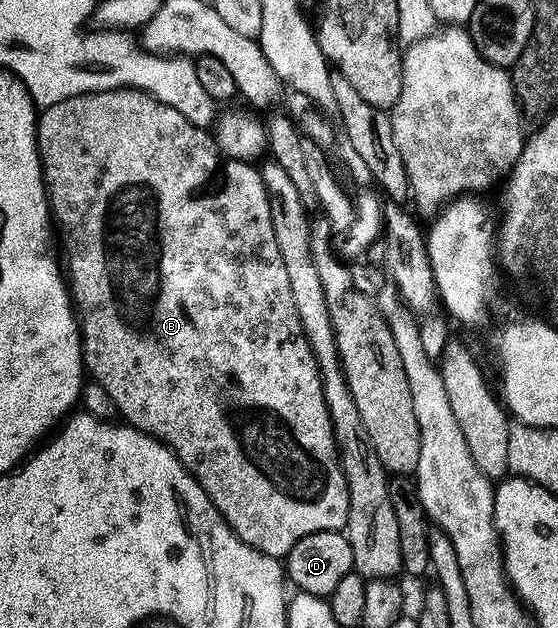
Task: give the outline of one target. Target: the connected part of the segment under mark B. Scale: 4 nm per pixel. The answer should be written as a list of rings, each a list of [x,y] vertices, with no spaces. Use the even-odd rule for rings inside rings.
[[[111,89],[101,93],[83,93],[74,95],[70,99],[62,99],[53,105],[43,106],[42,112],[36,118],[36,145],[40,148],[40,163],[44,170],[44,187],[48,194],[48,203],[51,216],[60,224],[60,233],[64,236],[64,249],[68,252],[68,265],[66,261],[66,280],[70,286],[72,303],[76,306],[80,323],[80,344],[84,351],[84,363],[89,374],[94,376],[95,384],[100,385],[114,399],[116,412],[127,424],[133,425],[144,433],[157,437],[176,458],[192,474],[206,495],[214,503],[214,507],[222,515],[222,519],[234,530],[236,537],[242,543],[254,547],[260,553],[265,553],[277,559],[287,558],[290,547],[298,543],[311,533],[318,531],[340,531],[348,523],[348,484],[340,466],[340,455],[336,451],[336,436],[332,430],[332,420],[326,407],[326,399],[322,393],[320,382],[320,369],[316,366],[314,355],[310,351],[310,343],[302,329],[302,319],[298,315],[298,307],[294,303],[294,291],[290,289],[290,275],[286,273],[286,263],[282,261],[282,251],[278,249],[278,239],[274,239],[274,223],[270,223],[270,199],[266,195],[266,187],[262,183],[262,175],[255,164],[247,161],[234,161],[226,159],[216,144],[215,136],[205,126],[195,125],[174,107],[162,103],[151,93],[143,89]]]

